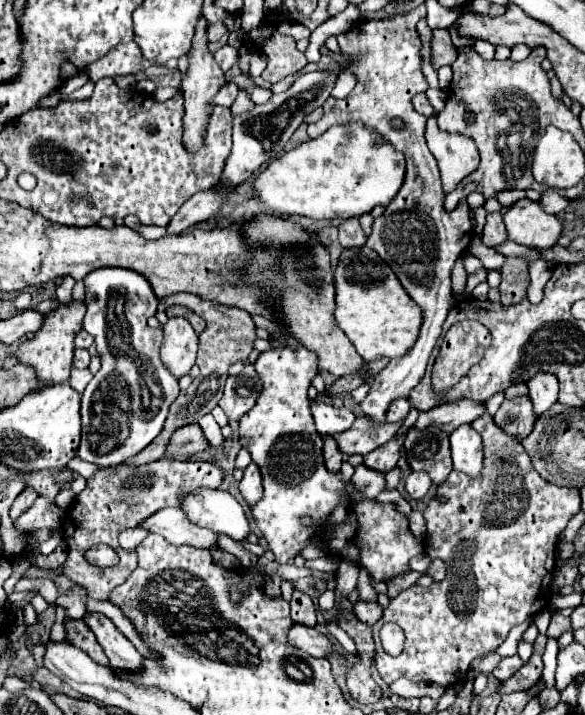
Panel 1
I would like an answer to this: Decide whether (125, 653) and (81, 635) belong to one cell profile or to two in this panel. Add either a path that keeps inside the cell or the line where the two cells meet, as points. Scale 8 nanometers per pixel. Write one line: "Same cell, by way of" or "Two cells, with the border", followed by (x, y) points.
Two cells, with the border (83, 619), (96, 636), (104, 653), (106, 653), (109, 659), (109, 666)

